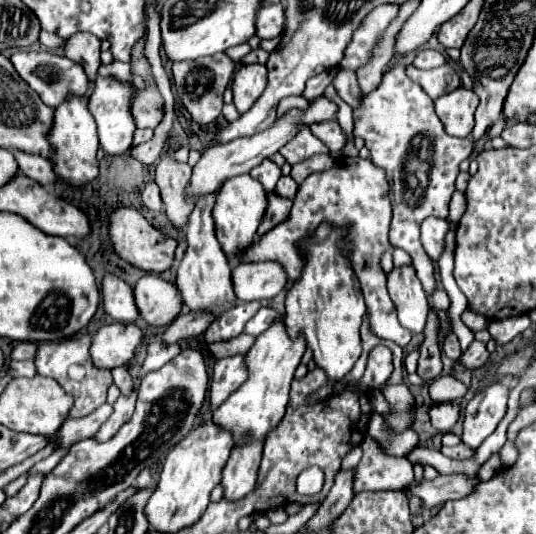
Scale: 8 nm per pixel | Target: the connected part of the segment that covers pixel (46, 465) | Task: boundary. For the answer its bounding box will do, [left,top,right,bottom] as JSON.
[29,445,71,475]

